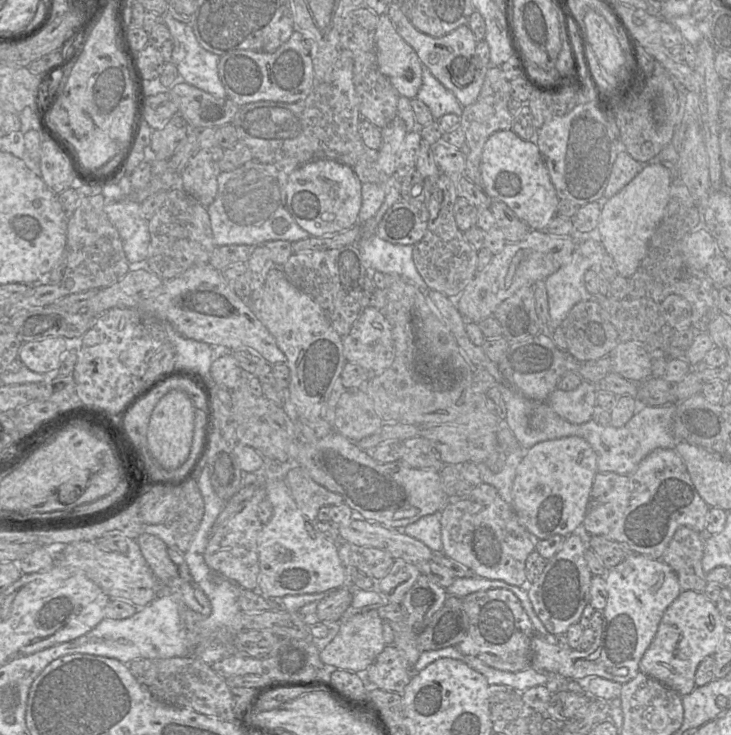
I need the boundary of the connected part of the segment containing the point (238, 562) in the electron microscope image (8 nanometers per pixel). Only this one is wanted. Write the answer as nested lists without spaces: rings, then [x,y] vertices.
[[[259,486],[245,507],[218,530],[212,530],[204,551],[204,560],[215,573],[246,590],[257,590],[259,563],[257,541],[262,523],[258,518],[258,504],[267,499],[264,486]]]

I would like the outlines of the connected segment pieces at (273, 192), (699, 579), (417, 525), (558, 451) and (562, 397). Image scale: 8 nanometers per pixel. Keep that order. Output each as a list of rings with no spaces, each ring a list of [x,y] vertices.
[[[255,160],[235,170],[219,172],[217,195],[207,207],[215,246],[255,247],[270,241],[285,240],[293,243],[310,237],[287,210],[287,179],[288,175],[276,167]]]
[[[686,526],[679,527],[661,557],[677,574],[682,591],[703,593],[707,585],[702,568],[704,534]]]
[[[437,511],[434,514],[423,516],[412,524],[409,524],[403,528],[396,529],[398,529],[401,533],[404,533],[423,542],[427,547],[429,547],[429,549],[433,553],[443,553],[443,544],[441,539],[441,511]]]
[[[568,436],[539,442],[525,451],[517,467],[512,508],[537,540],[555,535],[567,537],[583,524],[597,473],[597,455],[585,439]]]
[[[583,380],[572,391],[558,387],[550,393],[546,403],[564,420],[573,424],[583,424],[592,420],[596,403],[594,383]]]

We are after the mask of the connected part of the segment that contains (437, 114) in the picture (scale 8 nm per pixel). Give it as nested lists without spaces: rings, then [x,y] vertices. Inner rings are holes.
[[[424,65],[422,84],[416,98],[429,107],[436,121],[446,114],[455,114],[460,117],[464,109],[456,96],[445,88]]]

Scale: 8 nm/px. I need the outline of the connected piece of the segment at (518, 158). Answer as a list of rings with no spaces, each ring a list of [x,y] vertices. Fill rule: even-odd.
[[[501,130],[493,133],[486,141],[480,163],[481,188],[492,199],[505,203],[515,215],[524,221],[531,230],[545,231],[550,221],[555,217],[559,198],[551,182],[548,169],[537,144],[534,141],[524,140],[515,132]],[[541,190],[542,196],[534,194]]]

